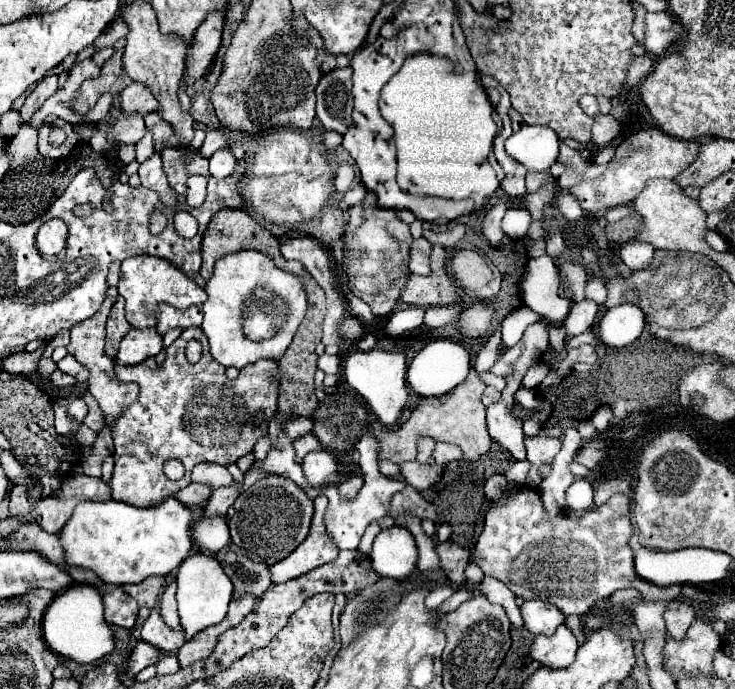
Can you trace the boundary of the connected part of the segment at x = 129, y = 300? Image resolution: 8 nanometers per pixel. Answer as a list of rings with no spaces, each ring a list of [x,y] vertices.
[[[132,256],[126,258],[120,264],[120,282],[116,286],[118,294],[126,300],[126,320],[130,322],[132,328],[144,330],[144,328],[154,328],[156,326],[156,306],[160,302],[170,304],[178,310],[184,310],[188,306],[198,306],[200,302],[206,300],[206,292],[192,280],[188,278],[182,270],[172,266],[166,260],[154,258],[154,256]]]

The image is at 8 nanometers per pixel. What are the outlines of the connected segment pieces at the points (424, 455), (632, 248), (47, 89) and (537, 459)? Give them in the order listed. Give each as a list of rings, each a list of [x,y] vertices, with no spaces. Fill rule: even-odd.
[[[424,436],[424,438],[418,440],[418,444],[422,444],[422,446],[418,448],[418,460],[420,460],[420,462],[428,462],[428,458],[430,458],[432,452],[434,452],[434,444],[436,444],[436,442],[434,442],[432,438],[426,438],[426,436]]]
[[[626,242],[620,248],[620,254],[622,254],[622,262],[632,272],[638,272],[638,270],[644,270],[652,264],[654,248],[650,244],[644,244],[644,242]]]
[[[46,76],[42,82],[36,84],[36,88],[30,92],[24,106],[20,108],[20,124],[22,126],[28,126],[32,122],[32,116],[40,110],[44,100],[56,92],[56,88],[58,88],[58,76]]]
[[[526,436],[524,442],[526,442],[526,452],[528,452],[528,462],[530,462],[530,470],[524,484],[536,490],[542,480],[540,468],[554,460],[554,456],[560,450],[560,440],[548,438],[548,436]]]

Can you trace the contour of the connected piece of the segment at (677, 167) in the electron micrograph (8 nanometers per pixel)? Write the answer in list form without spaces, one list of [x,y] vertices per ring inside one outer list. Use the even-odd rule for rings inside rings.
[[[655,127],[639,129],[616,148],[616,156],[608,164],[592,164],[586,174],[564,170],[564,174],[558,178],[558,190],[576,196],[586,212],[630,204],[648,180],[676,178],[688,164],[694,162],[698,148],[700,144],[694,140],[678,140]]]

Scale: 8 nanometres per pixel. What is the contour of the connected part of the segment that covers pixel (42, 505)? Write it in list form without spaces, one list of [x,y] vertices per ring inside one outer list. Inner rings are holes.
[[[84,474],[70,476],[54,494],[42,498],[34,506],[34,514],[38,516],[42,530],[58,534],[62,526],[70,520],[76,504],[84,500],[98,500],[98,502],[110,500],[108,484],[104,484],[100,478],[90,478]]]

